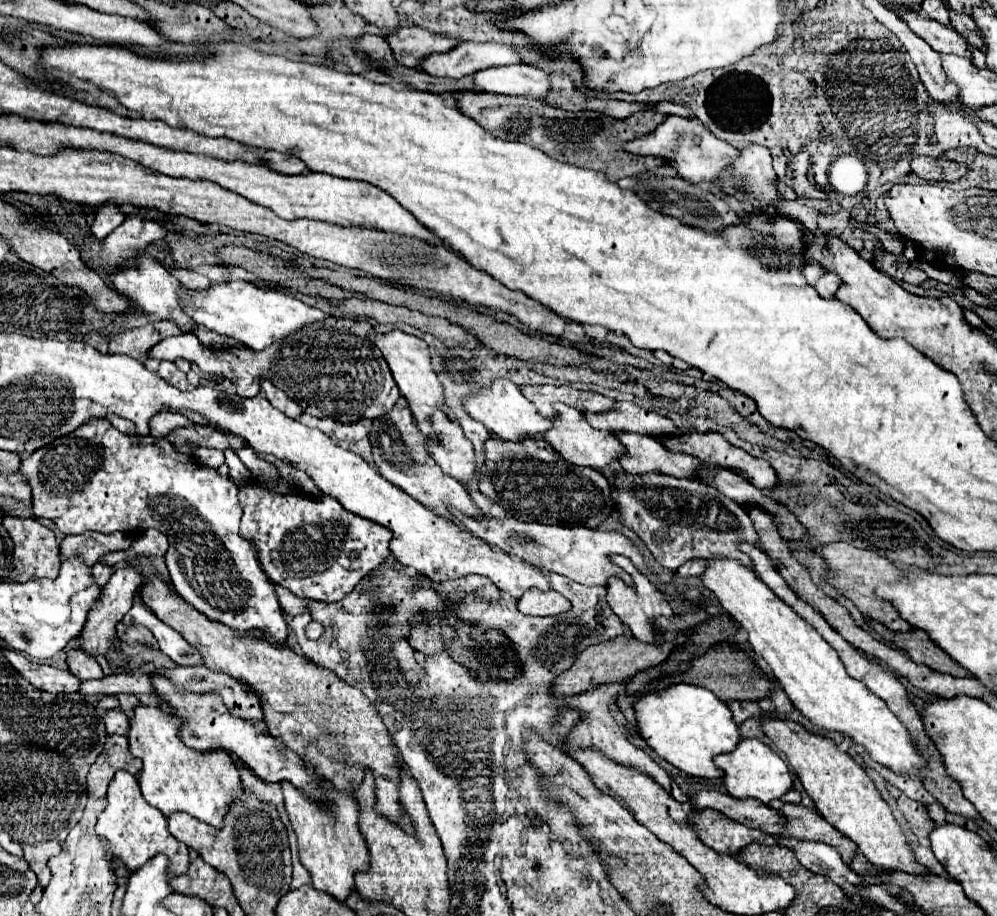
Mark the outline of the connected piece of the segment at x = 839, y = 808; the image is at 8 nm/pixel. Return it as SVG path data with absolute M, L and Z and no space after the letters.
M768 719L764 721L764 733L788 757L818 813L842 835L850 837L872 865L886 871L912 871L912 875L928 875L928 867L914 861L914 849L908 843L904 829L892 815L890 805L882 799L864 767L860 767L848 753L842 753L830 739L818 737L792 721Z

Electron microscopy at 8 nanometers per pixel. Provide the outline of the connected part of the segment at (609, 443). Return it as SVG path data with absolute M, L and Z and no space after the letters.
M554 405L554 409L558 411L558 417L554 419L554 429L550 429L550 433L546 433L546 441L570 463L570 465L578 465L578 467L590 467L590 469L606 469L610 463L620 461L622 455L626 455L626 449L622 447L622 443L606 431L596 431L590 427L590 423L586 421L586 417L576 411L574 407L568 405Z

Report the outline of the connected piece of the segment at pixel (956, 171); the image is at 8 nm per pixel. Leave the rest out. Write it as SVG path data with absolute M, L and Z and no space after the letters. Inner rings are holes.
M914 157L912 159L912 173L922 177L922 179L928 179L928 181L940 181L940 179L946 179L946 181L956 181L960 179L962 175L966 175L966 167L964 165L958 165L954 161L948 161L948 159L934 159L934 157Z

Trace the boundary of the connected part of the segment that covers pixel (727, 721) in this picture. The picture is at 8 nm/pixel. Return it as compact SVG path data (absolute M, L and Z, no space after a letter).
M688 683L672 685L664 691L644 695L634 703L634 709L640 735L646 739L646 743L670 765L694 777L722 777L724 771L714 765L714 757L734 751L742 739L730 707L706 687Z

